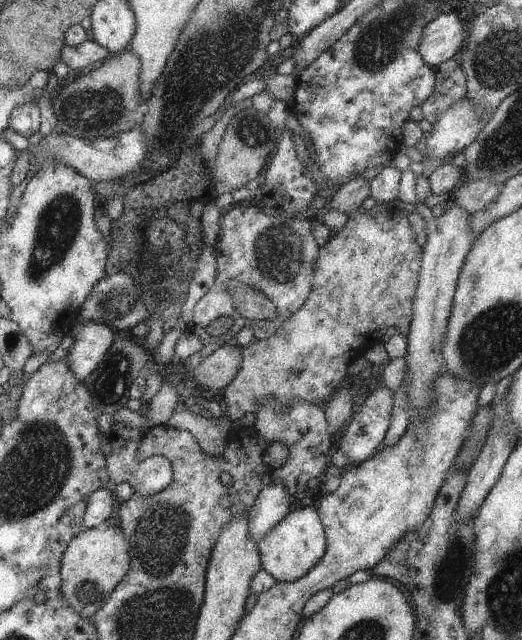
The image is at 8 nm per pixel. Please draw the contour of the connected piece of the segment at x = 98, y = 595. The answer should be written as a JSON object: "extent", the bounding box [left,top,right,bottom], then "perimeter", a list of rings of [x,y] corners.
{"extent":[59,527,130,618],"perimeter":[[[94,527],[83,529],[75,536],[63,554],[59,575],[61,578],[60,590],[67,598],[72,610],[81,617],[93,618],[111,597],[112,592],[126,576],[130,568],[130,555],[127,538],[118,527]]]}

